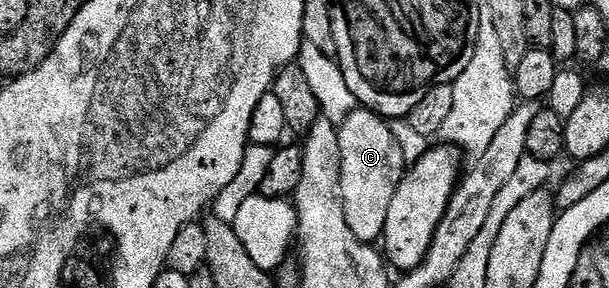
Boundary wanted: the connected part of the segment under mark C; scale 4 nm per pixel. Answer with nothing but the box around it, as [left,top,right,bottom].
[338,108,405,243]

